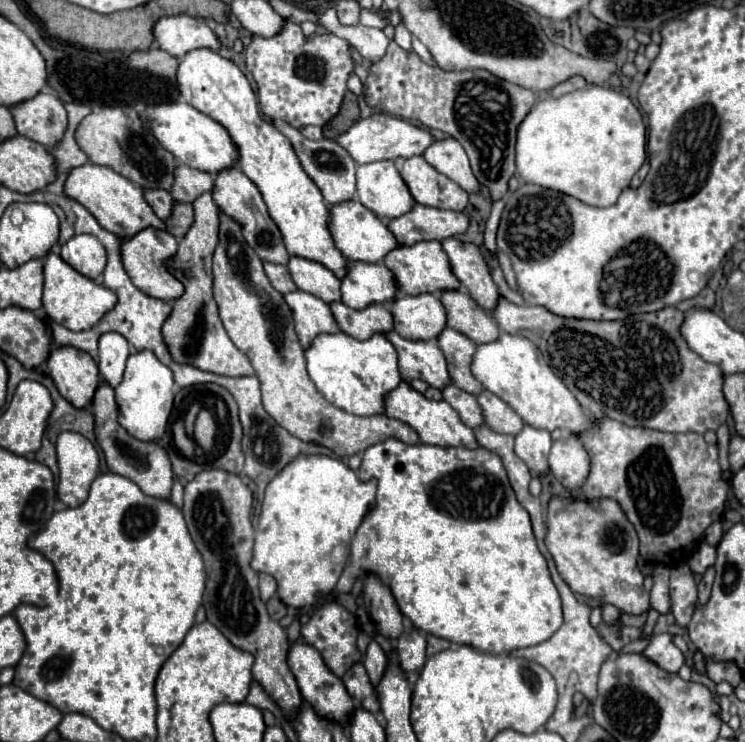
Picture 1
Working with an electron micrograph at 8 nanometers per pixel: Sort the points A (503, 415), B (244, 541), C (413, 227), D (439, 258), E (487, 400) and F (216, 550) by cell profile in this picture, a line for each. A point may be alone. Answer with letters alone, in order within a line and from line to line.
A E
B F
C
D

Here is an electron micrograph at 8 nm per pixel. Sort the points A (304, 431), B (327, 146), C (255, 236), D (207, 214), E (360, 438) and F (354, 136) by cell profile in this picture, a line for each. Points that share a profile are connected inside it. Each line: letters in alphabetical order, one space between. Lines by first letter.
A E
B
C
D
F

